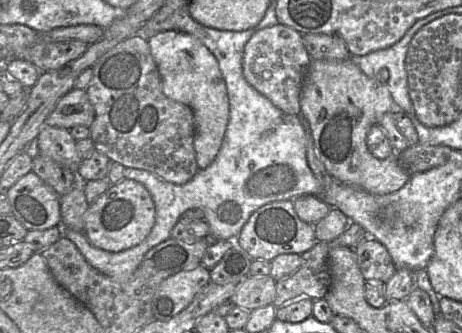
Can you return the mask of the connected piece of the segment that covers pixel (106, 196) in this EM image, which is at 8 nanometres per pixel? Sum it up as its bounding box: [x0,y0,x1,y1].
[84,178,156,252]

